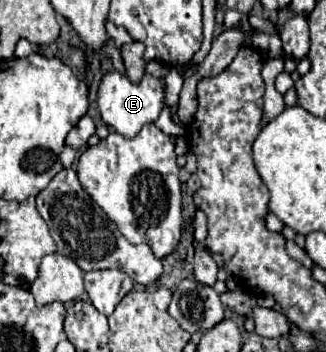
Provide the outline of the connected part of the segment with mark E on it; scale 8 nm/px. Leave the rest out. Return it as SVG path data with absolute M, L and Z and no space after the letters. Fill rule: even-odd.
M117 71L103 73L99 81L97 107L107 127L113 127L123 137L135 137L143 125L157 121L163 107L163 81L146 73L140 83L135 84Z

